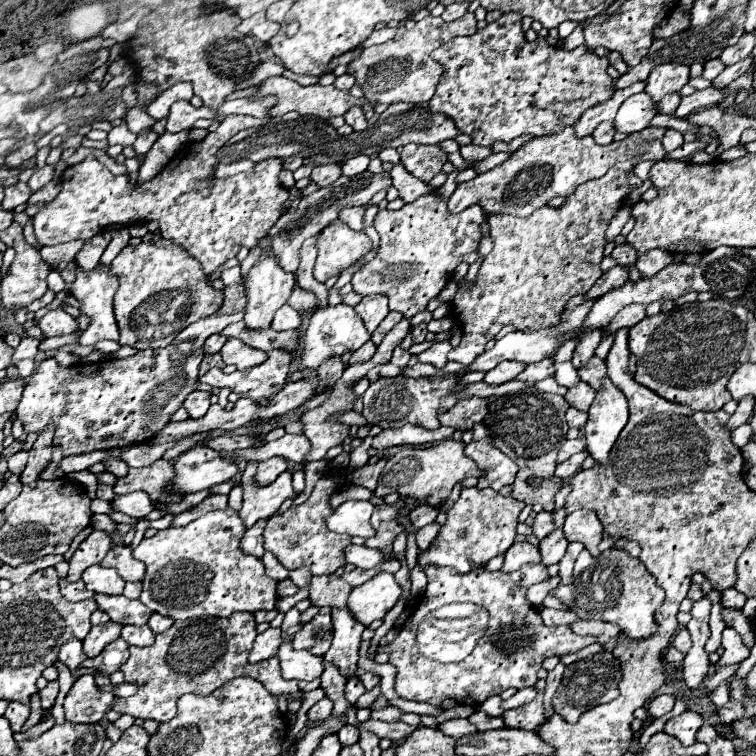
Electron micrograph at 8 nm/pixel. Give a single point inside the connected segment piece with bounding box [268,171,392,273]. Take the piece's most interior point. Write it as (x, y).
(315, 212)

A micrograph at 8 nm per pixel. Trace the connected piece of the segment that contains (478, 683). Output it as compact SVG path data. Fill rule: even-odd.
M540 563L522 567L512 575L504 575L502 571L488 573L484 571L484 567L476 567L476 571L470 571L468 575L460 575L448 567L426 567L425 574L428 580L427 587L418 601L414 615L402 625L402 631L392 643L380 647L380 651L386 651L390 655L390 663L398 669L396 673L398 697L410 701L426 701L432 705L440 705L446 697L452 697L462 705L480 705L486 697L500 695L508 687L520 689L536 685L538 681L536 673L546 657L550 655L560 657L566 653L574 653L594 643L594 639L576 635L570 629L570 625L552 625L552 627L544 625L540 613L528 603L526 591L530 589L530 585L548 579L548 571ZM467 602L486 607L490 613L490 623L482 643L478 643L462 663L444 665L420 655L416 643L418 645L418 627L422 619L430 611L436 611L442 605Z

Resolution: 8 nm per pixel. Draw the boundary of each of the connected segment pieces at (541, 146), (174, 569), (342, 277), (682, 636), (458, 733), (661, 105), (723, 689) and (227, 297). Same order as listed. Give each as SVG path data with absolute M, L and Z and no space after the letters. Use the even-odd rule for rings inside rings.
M646 127L644 131L632 133L624 141L614 141L610 145L598 145L590 135L580 139L574 135L572 129L554 135L534 137L528 143L524 143L508 161L478 175L468 183L460 183L452 197L448 199L448 209L452 213L460 213L462 209L476 203L484 209L486 215L490 213L530 215L532 211L544 207L552 197L556 195L568 197L574 193L578 185L602 177L608 171L608 167L612 167L612 163L616 161L632 159L636 153L640 153L642 159L652 161L664 159L666 151L662 149L660 143L664 131L666 131L664 127Z
M228 507L210 511L186 527L168 527L150 539L144 539L134 549L134 557L146 563L140 601L154 613L172 619L204 615L228 617L236 611L254 613L260 609L276 609L276 581L264 573L260 559L244 555L238 547L244 531L238 511Z
M356 264L346 268L342 273L338 276L338 280L333 286L332 289L340 290L345 284L350 283L352 279L352 275L360 269L361 265Z
M680 629L680 631L674 635L674 641L672 641L672 645L674 645L678 651L682 651L682 653L688 653L688 649L690 649L690 645L692 645L688 631L686 631L686 629Z
M448 719L440 725L440 731L444 731L450 737L456 737L456 739L478 733L478 729L468 719Z
M668 93L664 99L658 101L658 113L666 113L666 115L674 115L676 107L680 105L680 93Z
M730 679L720 683L710 694L709 699L717 707L725 705L730 699Z
M232 285L232 287L224 287L224 303L220 307L220 311L236 311L236 307L244 307L246 305L246 295L244 295L244 285Z

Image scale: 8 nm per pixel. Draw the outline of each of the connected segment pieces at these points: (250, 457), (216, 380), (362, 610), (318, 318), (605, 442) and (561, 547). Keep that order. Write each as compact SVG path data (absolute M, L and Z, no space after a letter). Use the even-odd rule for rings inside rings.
M286 433L284 437L268 441L262 447L220 451L220 457L230 461L230 463L236 463L240 459L246 461L246 463L250 463L250 461L260 463L260 461L266 461L266 459L272 459L272 457L282 457L286 461L302 463L306 453L308 453L308 439L304 435L290 435L290 433Z
M270 351L268 361L262 365L234 371L230 375L218 367L212 367L198 377L198 383L206 383L210 387L230 387L240 397L250 397L256 401L272 399L272 395L286 385L290 361L292 355L288 355L288 351Z
M382 571L360 587L352 589L348 607L354 611L354 617L368 627L372 621L384 619L384 615L398 603L400 597L402 587L396 583L394 575Z
M340 303L336 307L328 305L326 309L316 309L310 319L310 325L304 333L304 339L302 339L302 349L304 349L302 363L304 363L304 367L316 369L326 357L342 355L344 351L354 351L368 339L370 339L370 333L366 331L362 319L356 315L356 311L352 307Z
M604 379L604 387L596 393L596 399L588 411L588 423L584 427L588 451L596 463L608 465L608 455L628 423L628 403L624 393Z
M564 509L560 511L554 511L554 517L556 517L556 531L554 535L548 535L546 539L540 541L540 555L542 555L542 565L544 567L550 567L554 563L560 563L564 553L566 553L566 547L568 547L568 541L564 539L564 533L562 533L562 523L564 523Z

